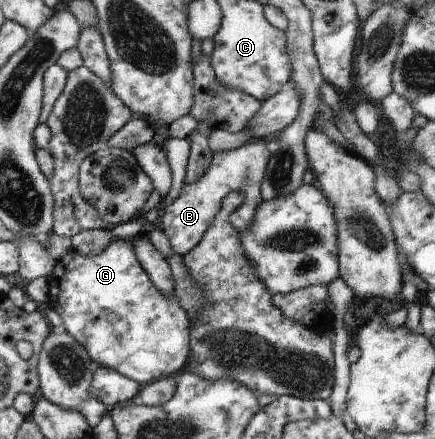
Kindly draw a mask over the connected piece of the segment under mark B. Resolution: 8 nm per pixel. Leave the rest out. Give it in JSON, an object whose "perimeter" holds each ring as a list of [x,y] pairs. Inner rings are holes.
{"perimeter":[[[271,139],[250,140],[238,149],[217,151],[212,153],[210,167],[206,169],[204,175],[200,175],[196,181],[188,181],[182,186],[179,196],[174,199],[171,205],[165,209],[162,222],[159,225],[161,231],[168,237],[174,254],[182,257],[190,253],[198,243],[200,243],[204,233],[210,229],[214,217],[220,212],[222,200],[230,192],[242,192],[244,201],[238,209],[230,213],[229,221],[236,233],[244,233],[254,225],[254,215],[258,205],[262,203],[261,184],[268,161],[272,157]]]}

